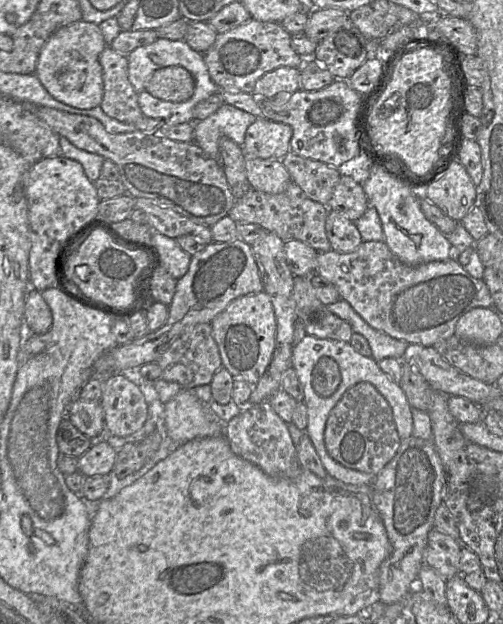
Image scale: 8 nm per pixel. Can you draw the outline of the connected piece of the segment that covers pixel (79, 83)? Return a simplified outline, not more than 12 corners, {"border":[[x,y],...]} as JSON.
{"border":[[77,21],[43,45],[35,74],[56,100],[100,106],[107,47]]}

